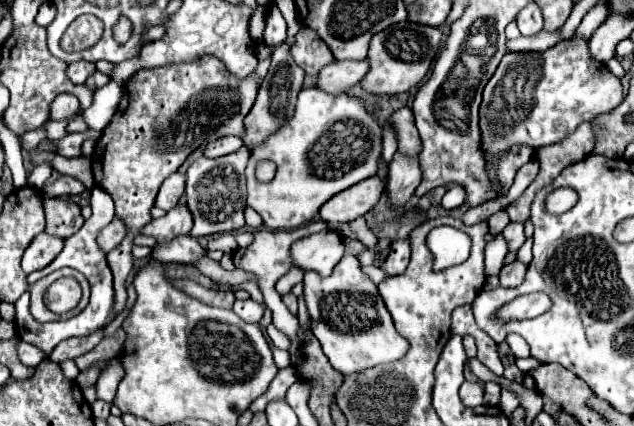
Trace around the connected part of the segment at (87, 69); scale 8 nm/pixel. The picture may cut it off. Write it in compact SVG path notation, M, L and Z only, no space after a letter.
M74 62L68 66L68 76L74 84L84 84L86 78L94 72L96 72L96 66L92 62Z

